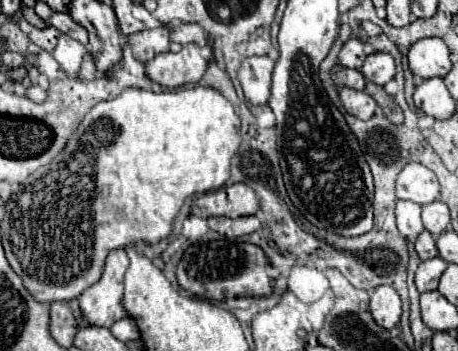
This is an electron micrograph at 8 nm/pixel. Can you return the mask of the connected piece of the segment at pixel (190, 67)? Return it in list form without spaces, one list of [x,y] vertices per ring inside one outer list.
[[[187,44],[177,54],[157,54],[145,64],[147,76],[165,88],[179,88],[183,84],[199,82],[205,74],[205,68],[207,62],[201,56],[201,48],[197,44]]]

